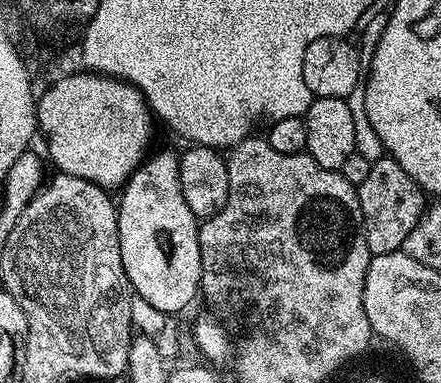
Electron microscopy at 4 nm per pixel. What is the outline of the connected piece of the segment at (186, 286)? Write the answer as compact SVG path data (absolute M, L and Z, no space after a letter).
M174 152L154 153L132 173L117 197L121 263L125 281L135 288L134 296L172 315L200 296L200 222L185 203L178 156Z

